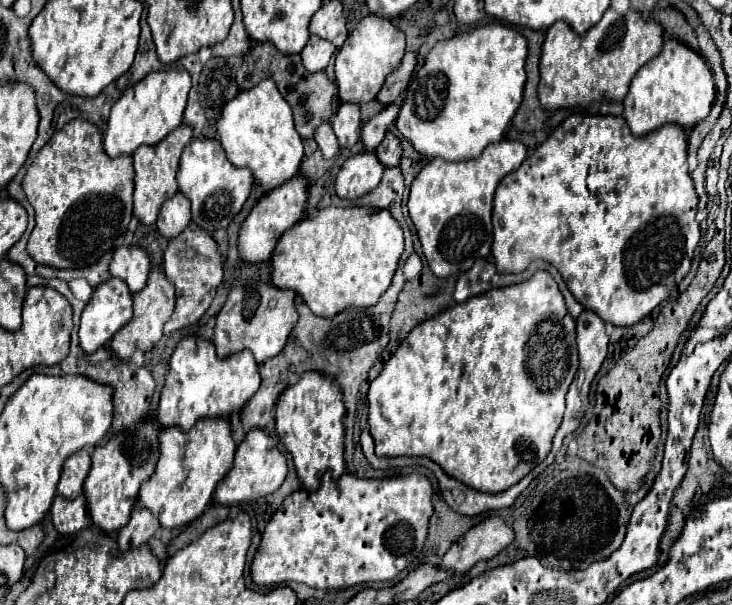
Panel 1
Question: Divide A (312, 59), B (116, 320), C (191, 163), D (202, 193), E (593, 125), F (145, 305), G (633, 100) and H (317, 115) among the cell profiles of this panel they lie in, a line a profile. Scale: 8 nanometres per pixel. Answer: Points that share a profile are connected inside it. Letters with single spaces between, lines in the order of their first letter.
A
B
C D
E
F
G
H

